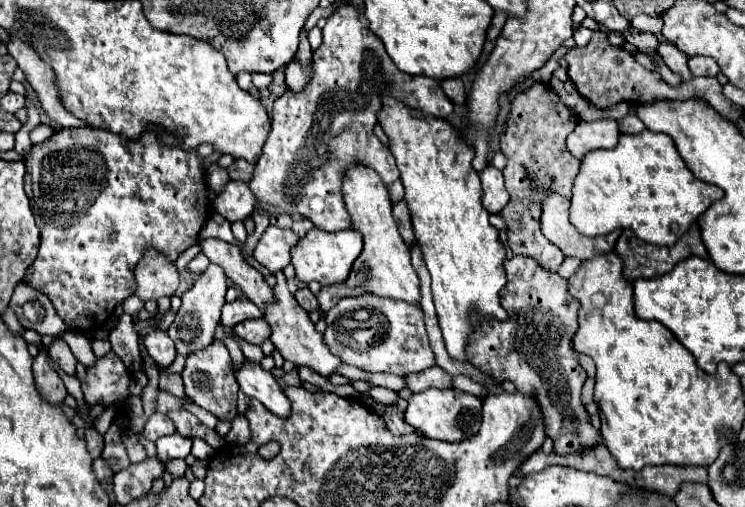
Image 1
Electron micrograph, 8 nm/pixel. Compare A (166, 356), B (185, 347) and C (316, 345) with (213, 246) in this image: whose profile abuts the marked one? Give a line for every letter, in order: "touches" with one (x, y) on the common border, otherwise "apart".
A: apart
B: touches (223, 270)
C: touches (271, 302)

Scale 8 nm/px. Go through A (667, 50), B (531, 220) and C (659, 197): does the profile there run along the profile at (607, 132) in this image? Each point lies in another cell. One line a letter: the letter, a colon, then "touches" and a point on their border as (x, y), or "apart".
A: apart
B: touches (567, 146)
C: touches (602, 148)

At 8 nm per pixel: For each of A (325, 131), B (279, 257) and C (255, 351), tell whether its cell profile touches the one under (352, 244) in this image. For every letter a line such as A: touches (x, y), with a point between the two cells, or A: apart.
A: touches (332, 231)
B: touches (290, 250)
C: apart

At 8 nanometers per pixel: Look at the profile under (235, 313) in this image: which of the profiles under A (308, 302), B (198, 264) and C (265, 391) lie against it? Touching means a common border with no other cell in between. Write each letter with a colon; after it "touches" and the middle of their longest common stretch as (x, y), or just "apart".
A: apart
B: apart
C: apart

